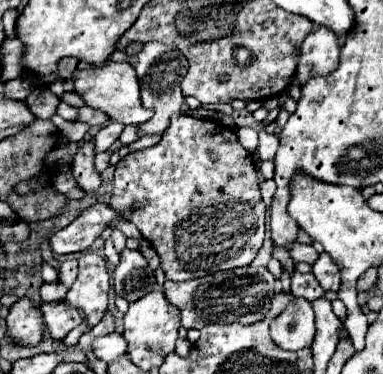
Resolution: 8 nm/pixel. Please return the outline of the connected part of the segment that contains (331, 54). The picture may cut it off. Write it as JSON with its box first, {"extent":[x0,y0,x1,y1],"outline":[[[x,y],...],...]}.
{"extent":[297,27,339,85],"outline":[[[317,27],[301,45],[297,81],[305,85],[311,77],[329,75],[339,67],[339,39],[331,29]]]}

